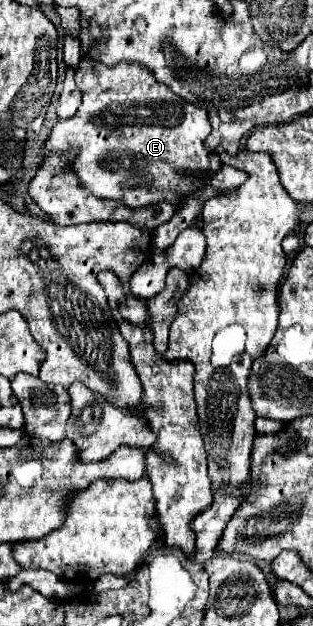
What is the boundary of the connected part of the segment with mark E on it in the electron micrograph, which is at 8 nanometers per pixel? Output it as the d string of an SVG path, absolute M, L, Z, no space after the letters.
M84 58L74 78L82 90L82 106L76 116L54 126L46 150L76 146L80 156L72 166L92 194L122 200L130 208L160 200L176 204L182 196L206 188L204 176L198 174L214 174L222 168L218 154L204 146L210 134L208 112L176 96L144 66L120 62L108 68Z

